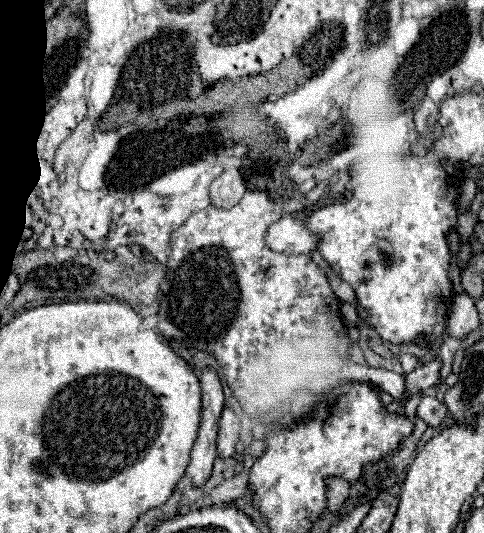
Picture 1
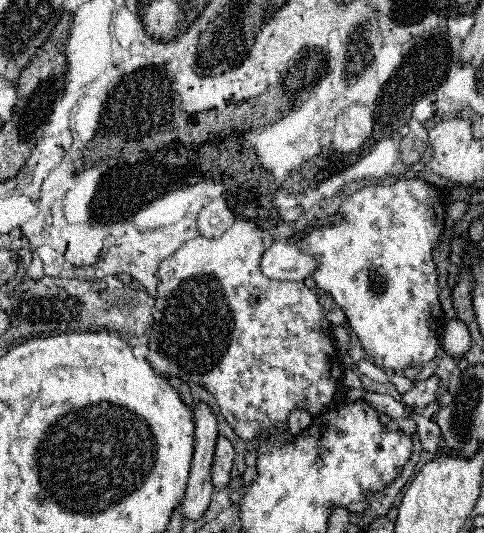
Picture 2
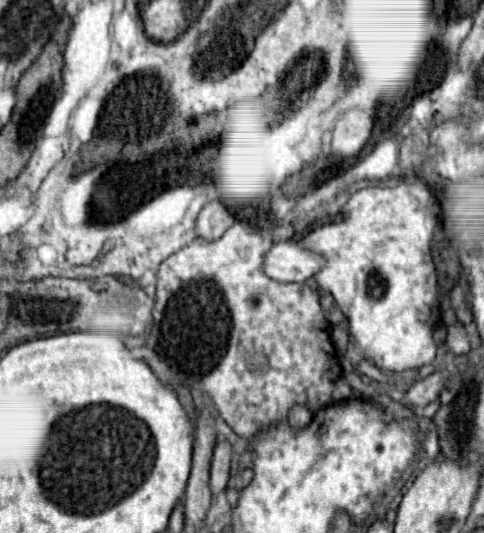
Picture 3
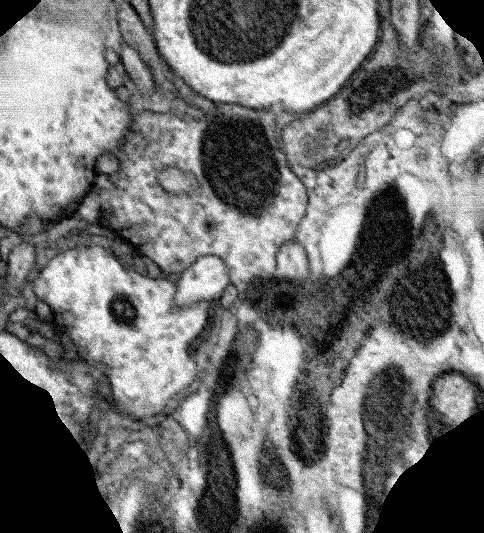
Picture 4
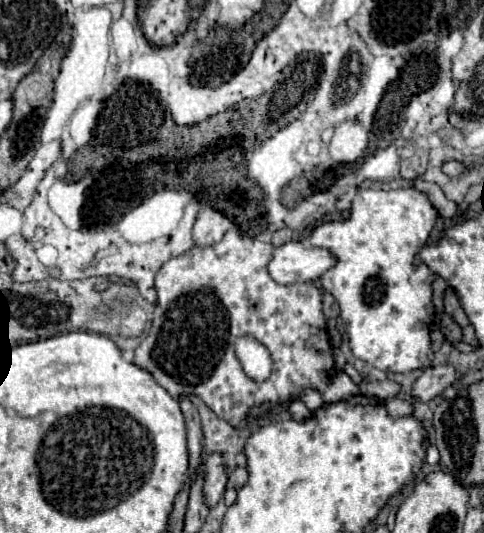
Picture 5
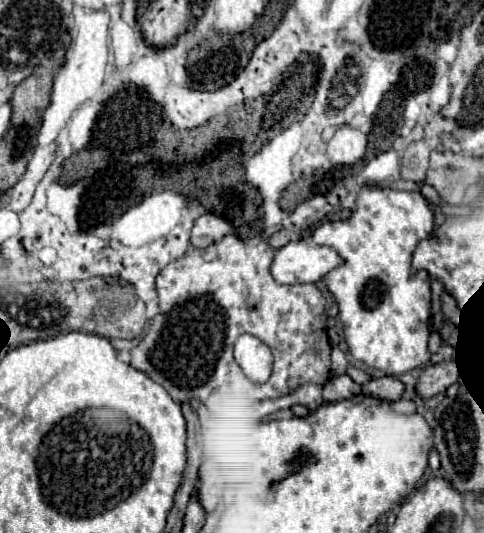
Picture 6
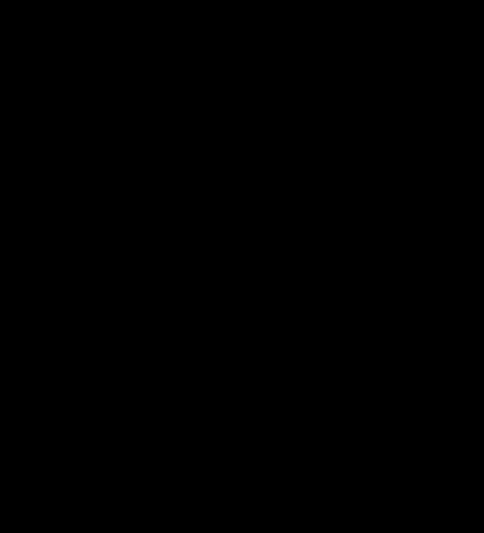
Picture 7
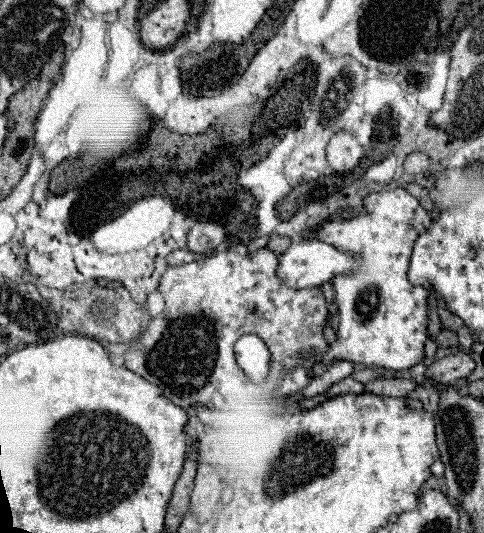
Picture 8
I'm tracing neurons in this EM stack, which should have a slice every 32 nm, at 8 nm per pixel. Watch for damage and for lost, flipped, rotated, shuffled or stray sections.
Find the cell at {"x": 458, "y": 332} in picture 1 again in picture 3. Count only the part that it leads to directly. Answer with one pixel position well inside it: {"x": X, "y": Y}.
{"x": 457, "y": 342}

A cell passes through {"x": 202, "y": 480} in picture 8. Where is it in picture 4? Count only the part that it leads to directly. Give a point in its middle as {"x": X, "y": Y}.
{"x": 142, "y": 76}

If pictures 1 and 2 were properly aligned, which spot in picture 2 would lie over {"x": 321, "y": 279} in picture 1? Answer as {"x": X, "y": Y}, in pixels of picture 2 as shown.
{"x": 313, "y": 303}

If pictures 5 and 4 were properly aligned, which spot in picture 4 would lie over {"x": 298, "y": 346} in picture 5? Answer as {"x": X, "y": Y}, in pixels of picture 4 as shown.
{"x": 149, "y": 217}

